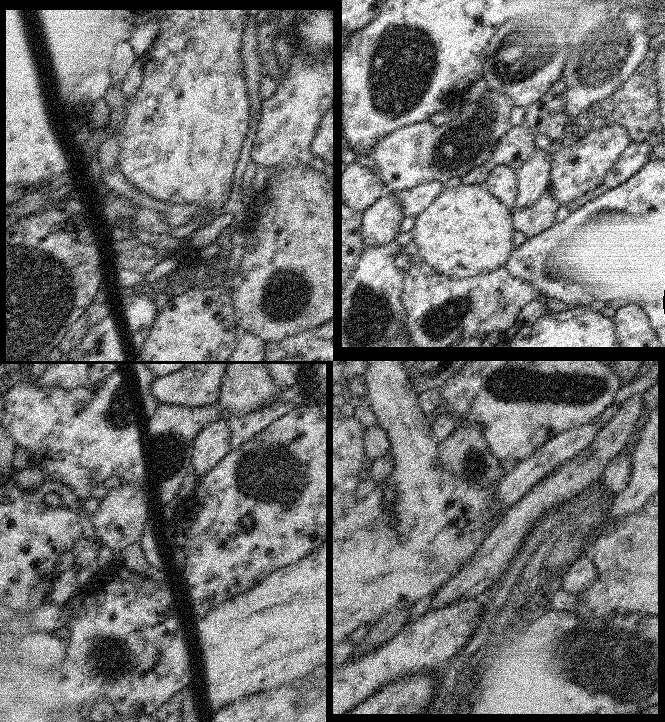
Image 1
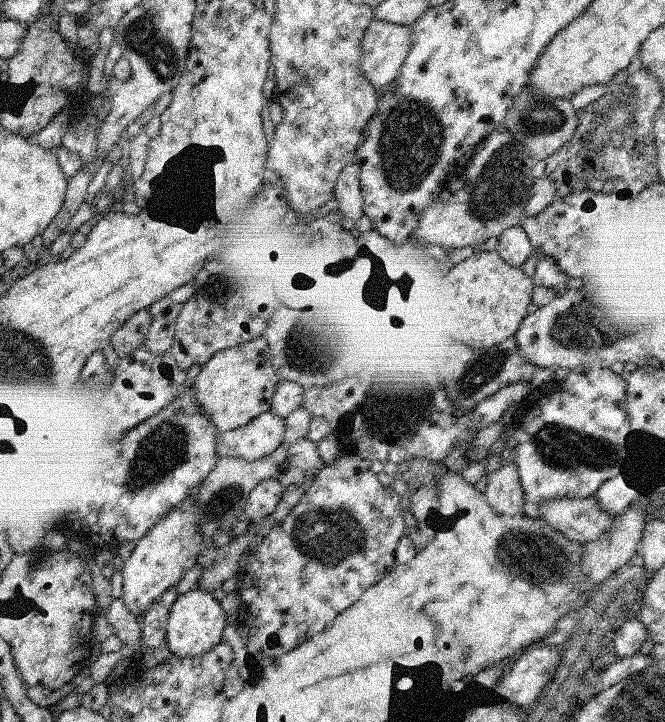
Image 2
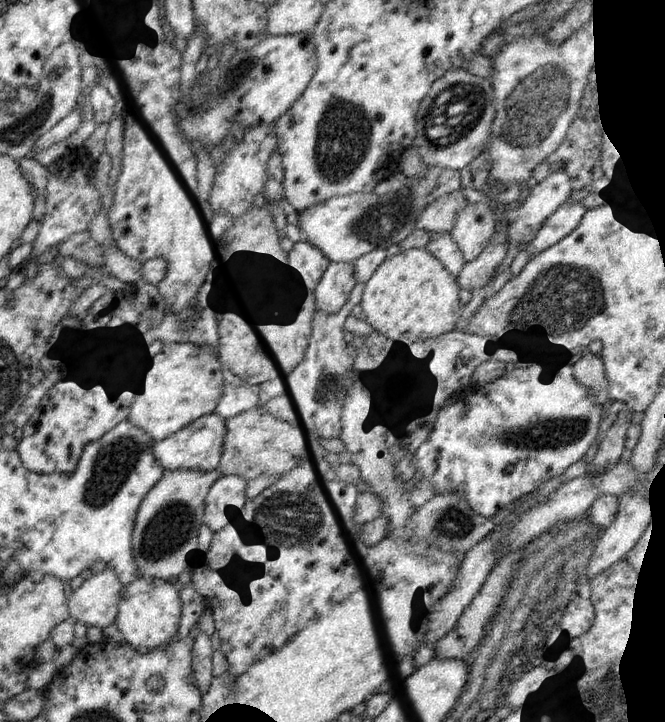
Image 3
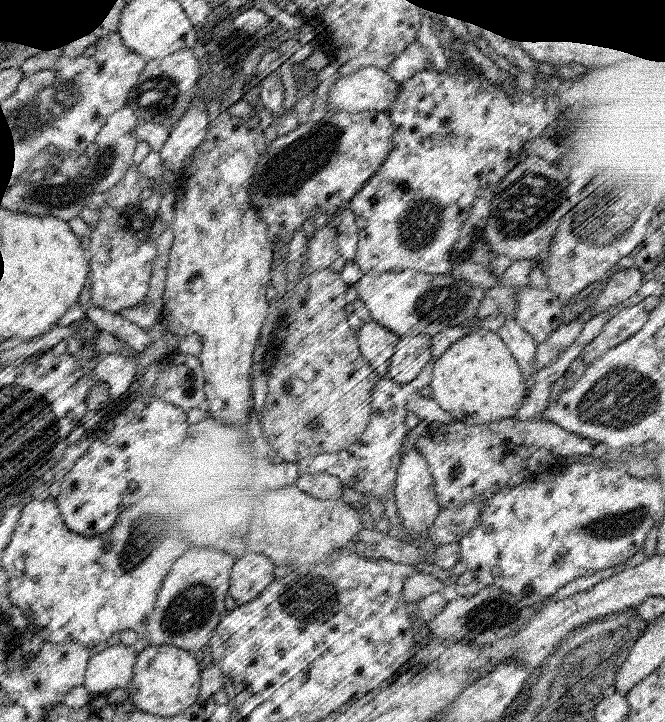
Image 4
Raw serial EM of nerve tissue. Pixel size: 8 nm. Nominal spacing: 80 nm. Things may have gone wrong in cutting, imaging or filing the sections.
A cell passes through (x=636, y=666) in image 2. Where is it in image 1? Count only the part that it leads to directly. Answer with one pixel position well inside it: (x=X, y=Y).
(x=550, y=627)

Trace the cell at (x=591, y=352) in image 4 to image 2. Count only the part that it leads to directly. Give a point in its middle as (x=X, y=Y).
(x=656, y=202)

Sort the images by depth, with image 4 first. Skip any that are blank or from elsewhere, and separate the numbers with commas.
4, 3, 1, 2

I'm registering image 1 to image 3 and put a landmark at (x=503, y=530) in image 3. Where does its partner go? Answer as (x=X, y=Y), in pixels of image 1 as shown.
(x=519, y=477)

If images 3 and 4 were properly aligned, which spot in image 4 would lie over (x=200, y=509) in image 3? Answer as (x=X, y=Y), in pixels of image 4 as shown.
(x=227, y=583)

